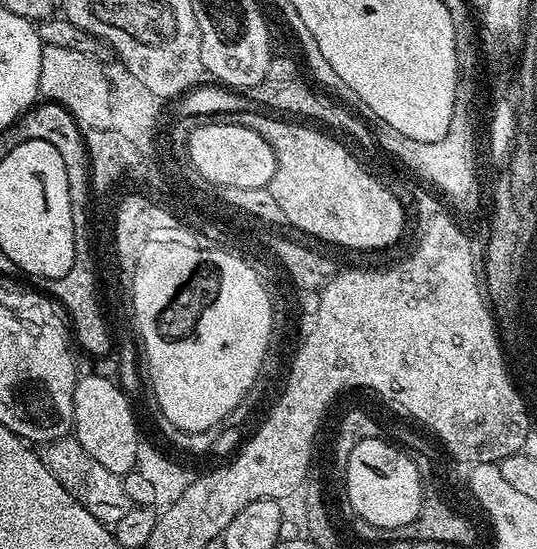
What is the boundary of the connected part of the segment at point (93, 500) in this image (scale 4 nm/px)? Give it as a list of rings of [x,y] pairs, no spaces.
[[[67,435],[45,442],[38,454],[41,462],[52,471],[60,485],[102,524],[113,525],[119,522],[131,509],[132,504],[124,491],[122,477],[101,466],[92,455],[88,455],[88,451],[85,451],[77,438]]]

